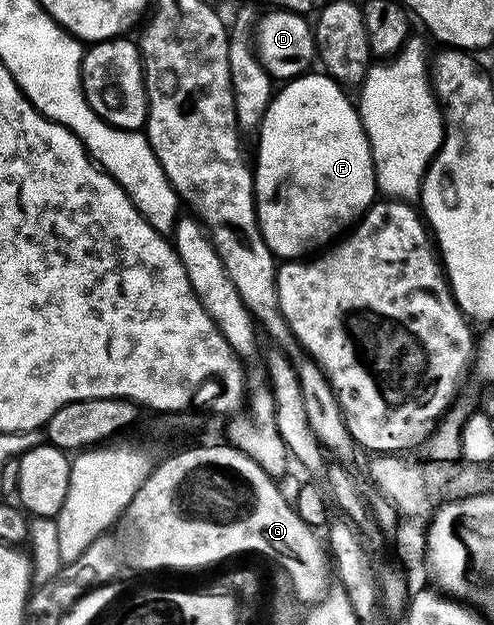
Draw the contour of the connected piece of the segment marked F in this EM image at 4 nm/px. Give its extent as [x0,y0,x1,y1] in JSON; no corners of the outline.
[253,71,378,259]

